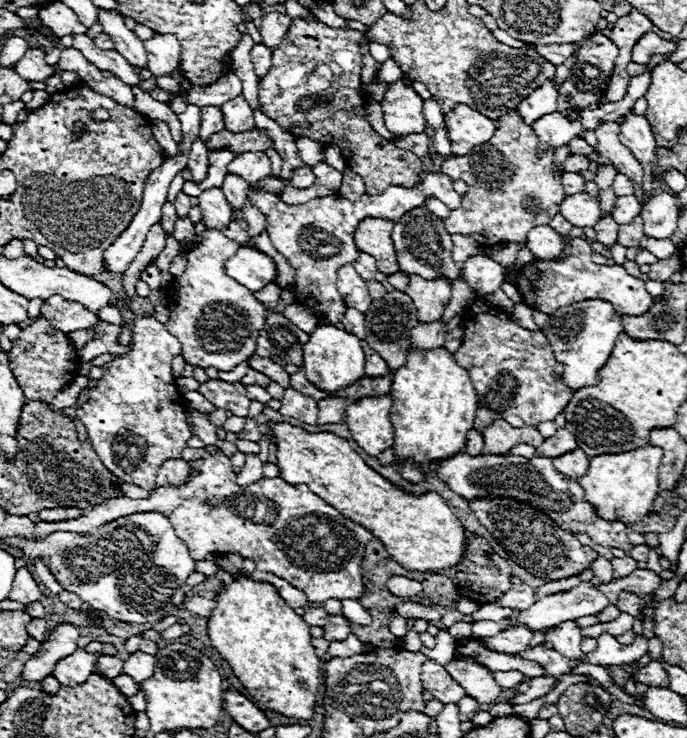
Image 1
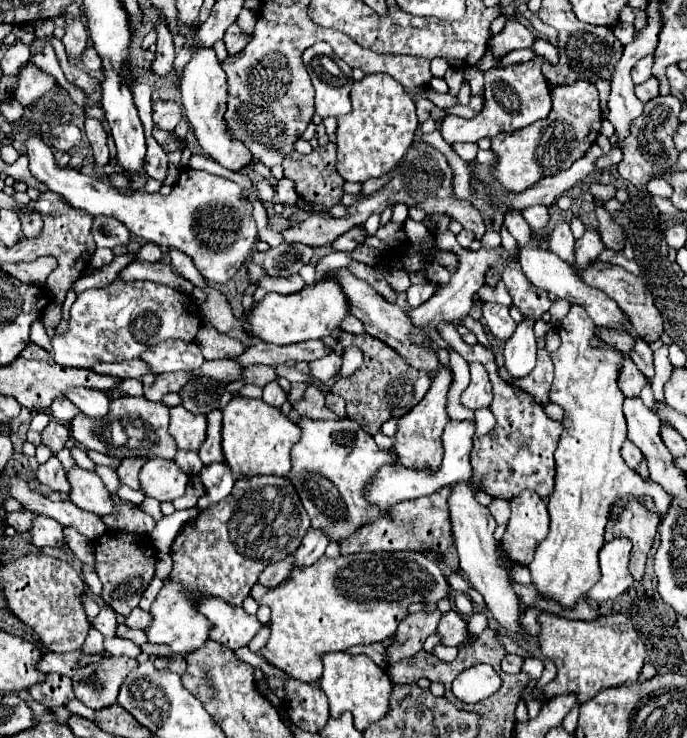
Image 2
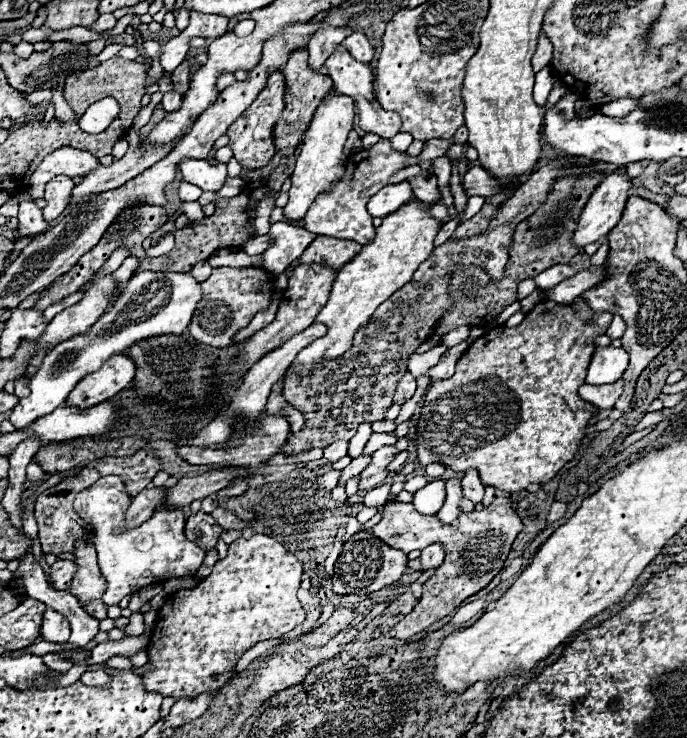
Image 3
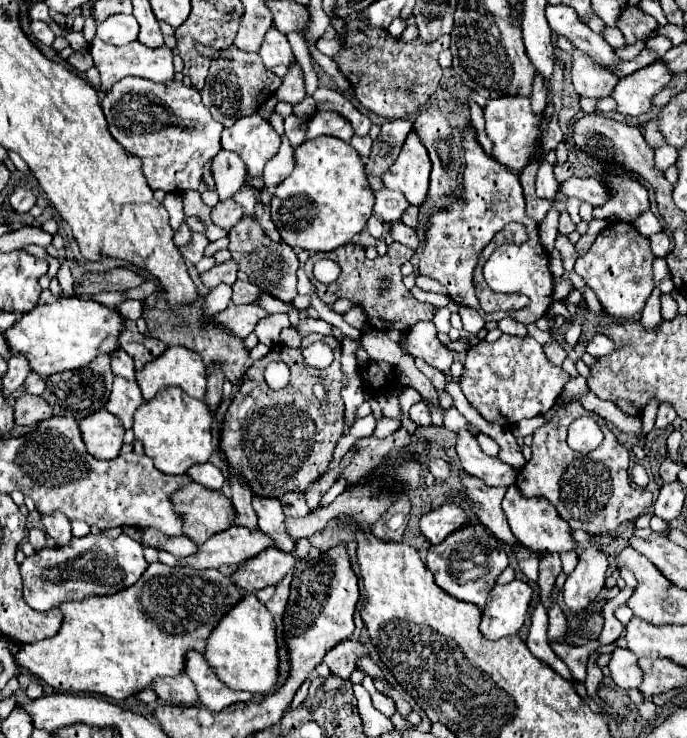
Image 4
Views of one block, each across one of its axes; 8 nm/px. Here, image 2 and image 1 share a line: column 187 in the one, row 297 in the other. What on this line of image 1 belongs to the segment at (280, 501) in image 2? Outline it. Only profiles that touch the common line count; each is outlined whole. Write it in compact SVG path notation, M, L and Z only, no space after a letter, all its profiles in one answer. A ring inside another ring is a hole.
M574 238L572 254L564 260L534 260L518 276L516 284L524 302L532 308L538 308L544 314L552 314L562 306L582 302L582 300L608 300L614 304L614 310L620 316L642 316L646 314L654 298L646 292L644 280L630 276L622 266L604 266L590 262L590 244L584 238ZM538 266L538 272L534 272Z

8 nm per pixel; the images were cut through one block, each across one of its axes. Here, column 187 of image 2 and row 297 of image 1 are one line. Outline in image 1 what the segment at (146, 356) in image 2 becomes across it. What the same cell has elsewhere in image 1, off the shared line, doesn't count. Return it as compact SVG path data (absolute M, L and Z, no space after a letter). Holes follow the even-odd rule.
M346 264L338 270L336 284L338 284L338 292L348 308L358 308L358 312L364 312L364 314L368 312L372 298L368 294L366 282L360 278L360 274L350 264Z

